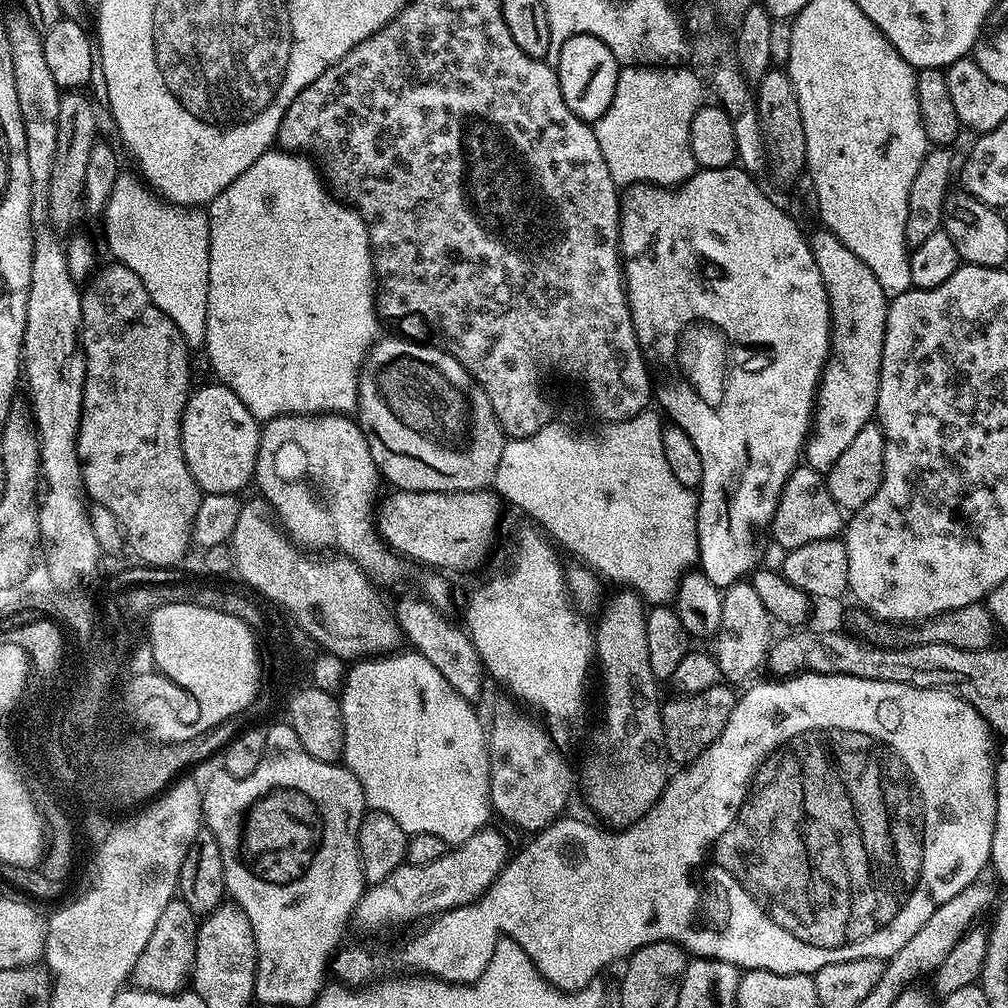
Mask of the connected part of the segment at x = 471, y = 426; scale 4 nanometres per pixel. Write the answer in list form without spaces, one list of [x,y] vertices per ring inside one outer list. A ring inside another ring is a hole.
[[[407,338],[396,340],[377,339],[364,355],[360,363],[360,377],[356,387],[356,406],[358,423],[364,432],[366,442],[370,446],[370,454],[374,458],[376,468],[385,481],[393,484],[393,489],[401,492],[478,492],[487,489],[495,481],[498,461],[502,458],[502,450],[506,443],[503,430],[500,429],[498,418],[492,409],[490,398],[482,390],[482,386],[473,380],[471,374],[455,360],[451,354],[439,346],[429,346],[424,342],[413,342]]]

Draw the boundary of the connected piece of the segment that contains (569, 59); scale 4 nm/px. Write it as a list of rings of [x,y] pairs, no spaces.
[[[572,35],[556,53],[556,69],[563,101],[585,123],[595,123],[609,109],[617,88],[620,65],[604,42],[593,35]]]

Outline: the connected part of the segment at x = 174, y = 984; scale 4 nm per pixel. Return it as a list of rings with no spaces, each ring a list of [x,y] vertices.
[[[173,898],[162,910],[162,918],[158,918],[158,926],[154,926],[154,934],[150,934],[150,942],[146,942],[146,950],[138,954],[138,962],[134,966],[130,980],[142,992],[157,992],[174,996],[189,983],[196,949],[196,929],[198,917],[186,906],[186,902]]]

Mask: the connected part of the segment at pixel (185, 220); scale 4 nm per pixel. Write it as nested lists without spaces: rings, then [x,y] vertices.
[[[121,174],[116,179],[114,190],[102,213],[102,219],[108,223],[108,248],[112,251],[113,261],[126,265],[134,274],[142,278],[146,294],[182,330],[189,345],[203,345],[206,334],[206,306],[208,305],[208,287],[210,286],[210,230],[208,213],[200,206],[175,204],[157,194],[139,175]]]

